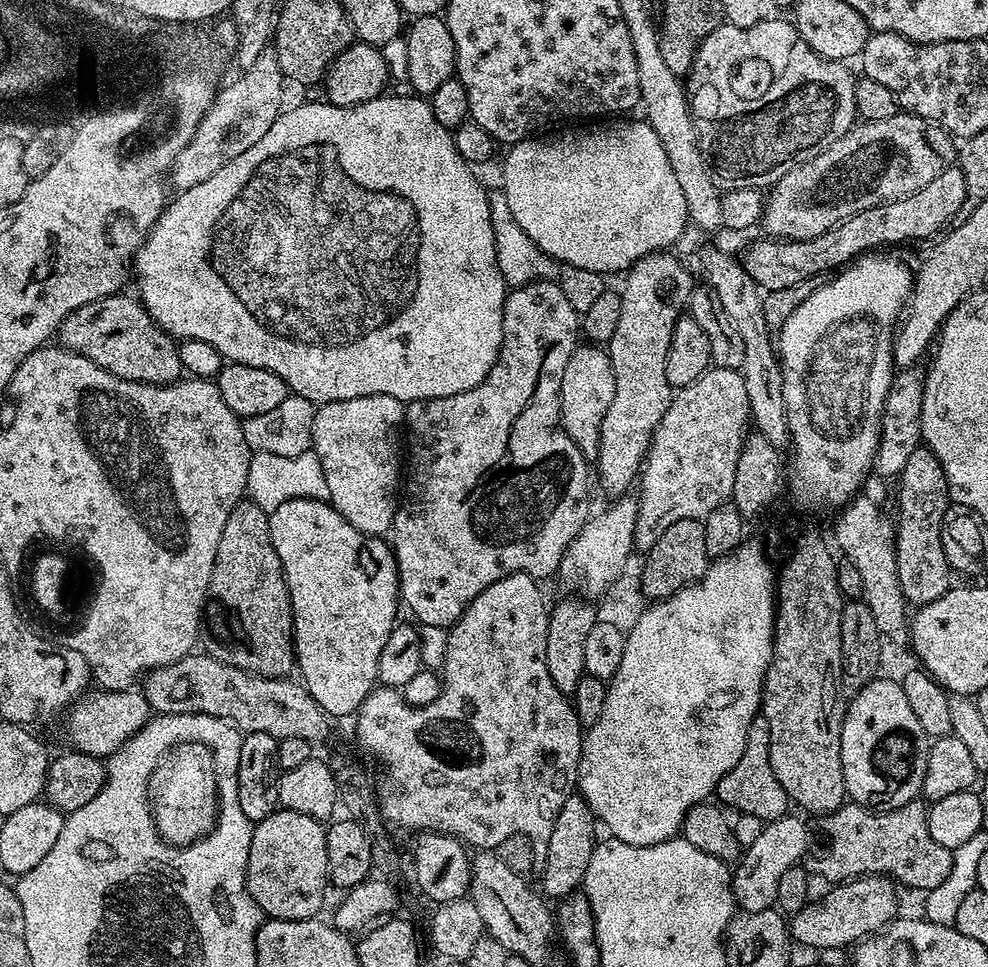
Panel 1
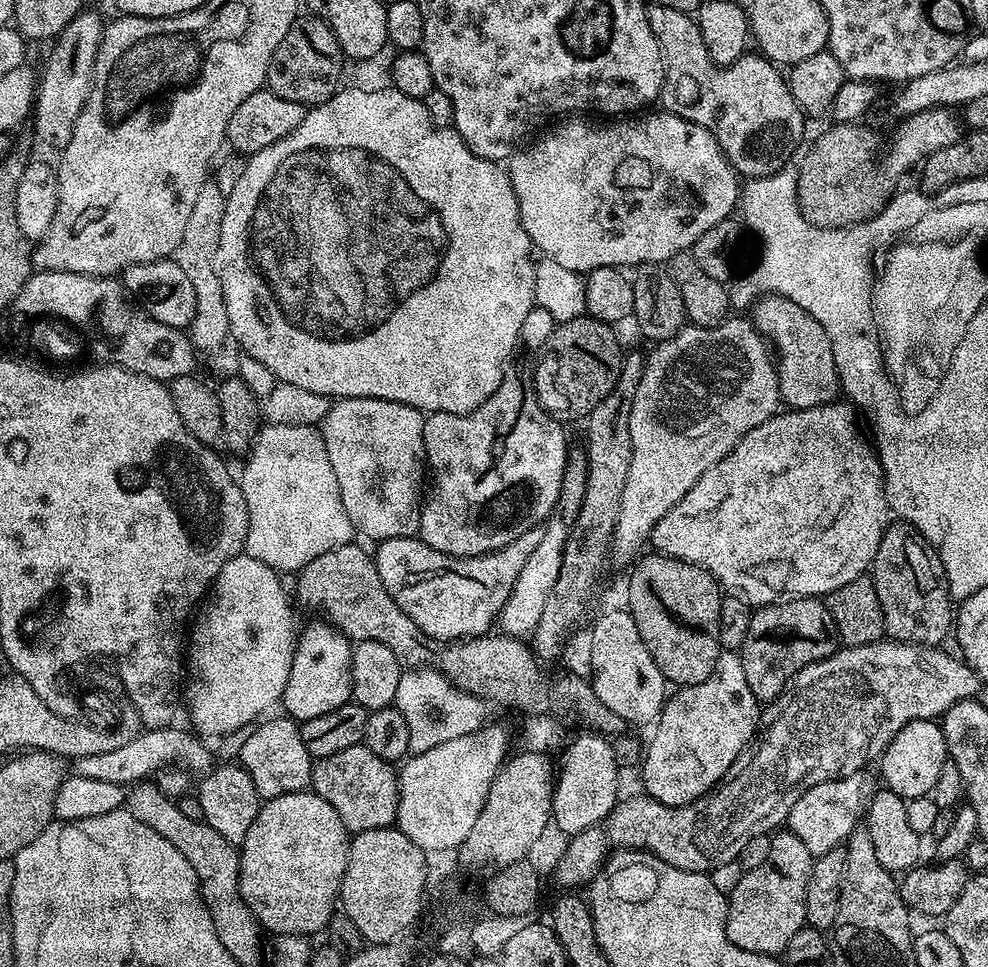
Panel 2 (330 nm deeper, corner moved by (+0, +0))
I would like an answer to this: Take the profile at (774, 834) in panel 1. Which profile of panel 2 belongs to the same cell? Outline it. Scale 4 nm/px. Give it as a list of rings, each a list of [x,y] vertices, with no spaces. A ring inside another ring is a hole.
[[[863,770],[843,780],[814,785],[794,803],[786,821],[787,831],[793,832],[814,858],[841,847],[855,830],[856,825],[861,823],[866,805],[874,791],[872,780],[867,774],[868,772]]]

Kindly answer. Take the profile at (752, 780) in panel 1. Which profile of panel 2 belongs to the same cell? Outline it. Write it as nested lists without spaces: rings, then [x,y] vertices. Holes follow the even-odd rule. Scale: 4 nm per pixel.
[[[721,651],[706,682],[685,684],[675,691],[664,701],[664,708],[652,728],[656,728],[652,732],[652,741],[647,741],[643,761],[638,768],[638,774],[644,779],[643,791],[666,807],[686,806],[719,784],[734,760],[751,742],[762,711],[746,682],[746,670],[742,670],[742,662],[736,652]]]

